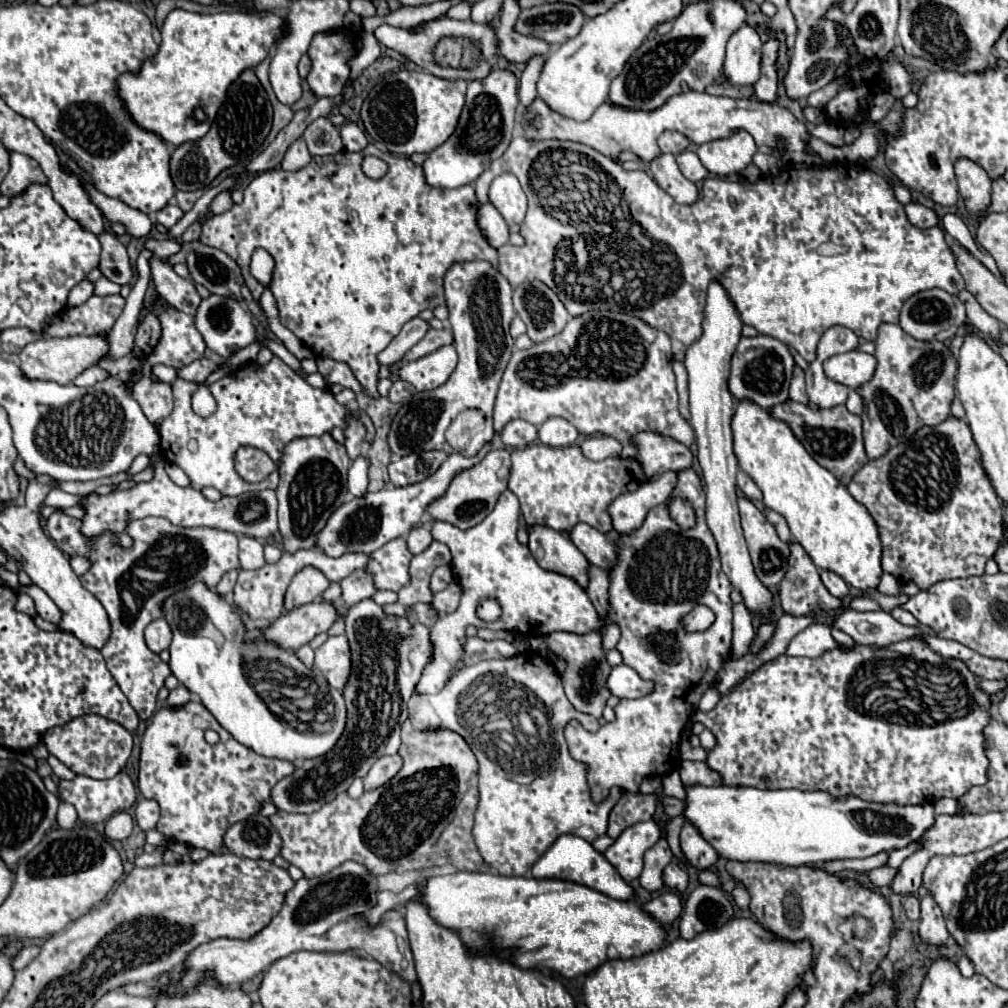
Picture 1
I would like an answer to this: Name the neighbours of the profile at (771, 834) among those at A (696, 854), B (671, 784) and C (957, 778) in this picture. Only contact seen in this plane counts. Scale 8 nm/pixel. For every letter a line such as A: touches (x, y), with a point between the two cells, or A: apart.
A: touches (703, 838)
B: touches (685, 794)
C: touches (827, 793)

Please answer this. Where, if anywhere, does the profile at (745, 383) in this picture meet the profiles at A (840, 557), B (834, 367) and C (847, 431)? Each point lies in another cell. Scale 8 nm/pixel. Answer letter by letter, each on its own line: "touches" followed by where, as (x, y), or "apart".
A: touches (754, 402)
B: apart
C: touches (778, 404)

